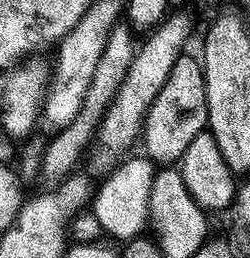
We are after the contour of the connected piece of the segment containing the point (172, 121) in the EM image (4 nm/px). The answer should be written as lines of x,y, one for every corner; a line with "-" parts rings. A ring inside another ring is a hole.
184,52
173,65
173,70
169,72
168,79
165,80
159,95
153,100
149,107
147,116
143,122
141,146
143,144
146,157
156,164
175,164
182,158
185,148
189,148
189,143
204,130
207,125
207,97
205,96
205,76
203,75
203,64
198,57
194,58
191,52

